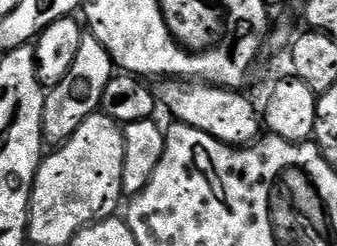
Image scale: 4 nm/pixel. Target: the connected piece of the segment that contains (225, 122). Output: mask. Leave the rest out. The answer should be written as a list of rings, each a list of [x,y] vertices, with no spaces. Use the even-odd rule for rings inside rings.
[[[162,78],[154,84],[153,90],[158,102],[170,109],[176,122],[203,130],[227,145],[243,147],[260,136],[258,110],[256,113],[254,105],[238,90],[223,89],[209,82],[188,78]]]

